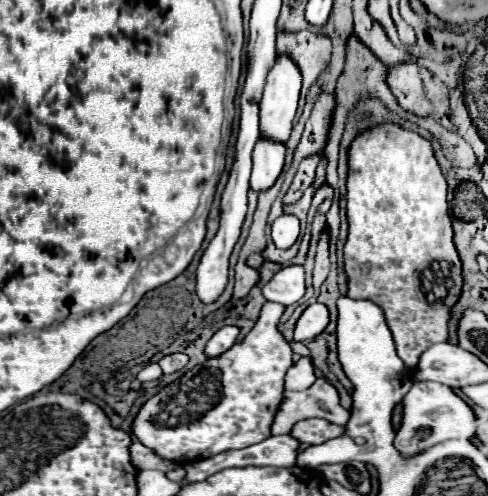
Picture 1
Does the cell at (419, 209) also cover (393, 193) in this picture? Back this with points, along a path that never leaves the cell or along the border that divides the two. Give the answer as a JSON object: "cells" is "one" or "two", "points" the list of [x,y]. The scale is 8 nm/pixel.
{"cells":"one","points":[[408,207]]}

